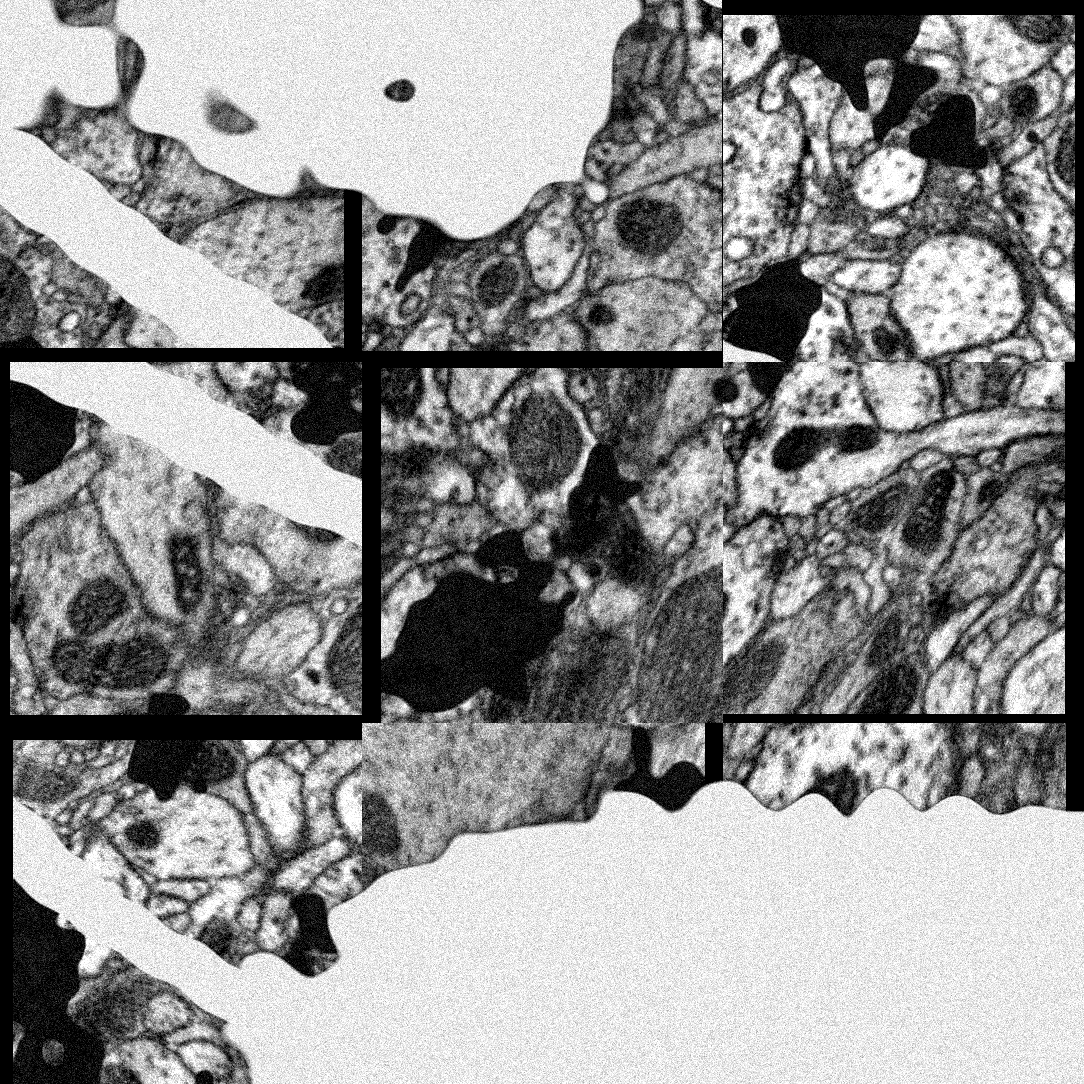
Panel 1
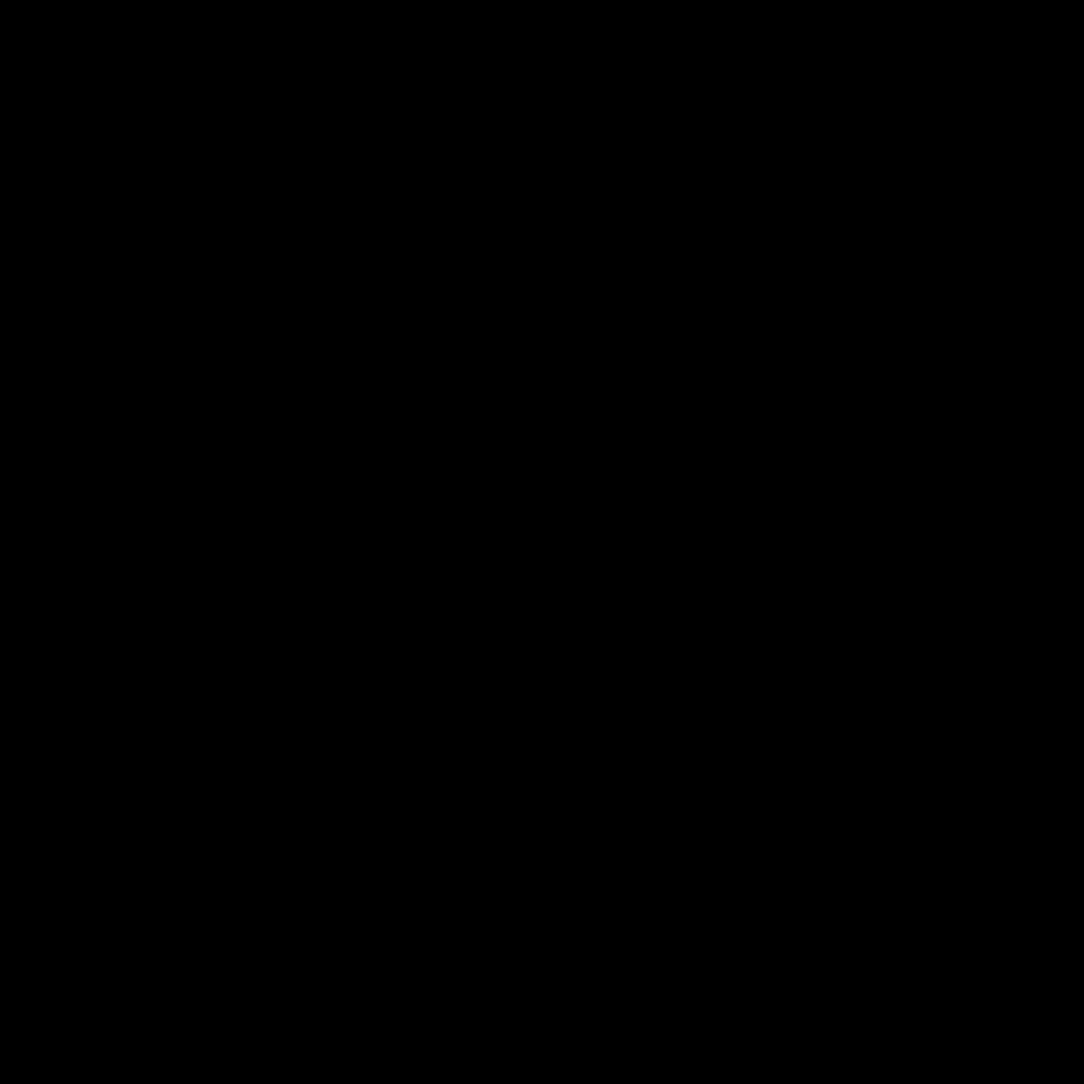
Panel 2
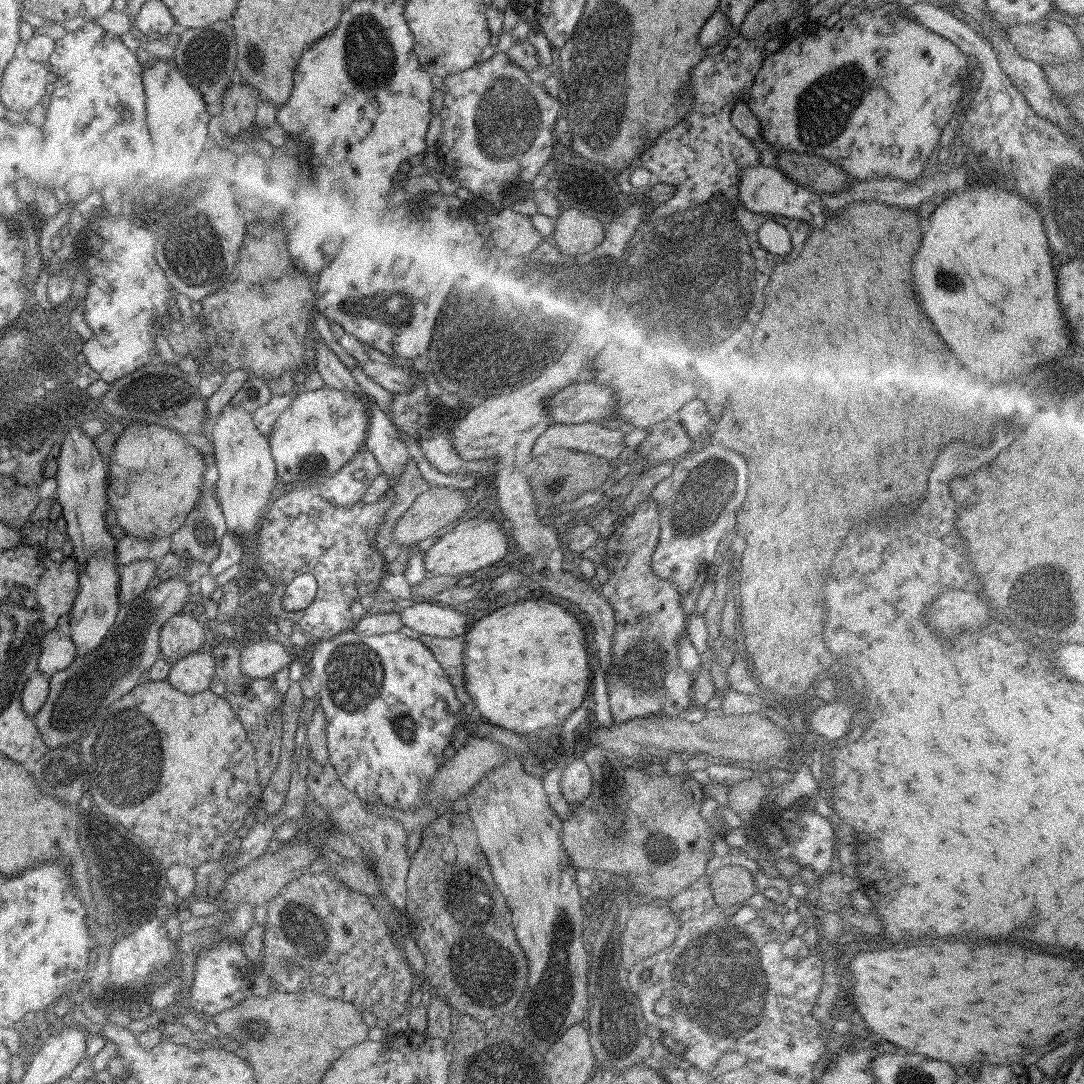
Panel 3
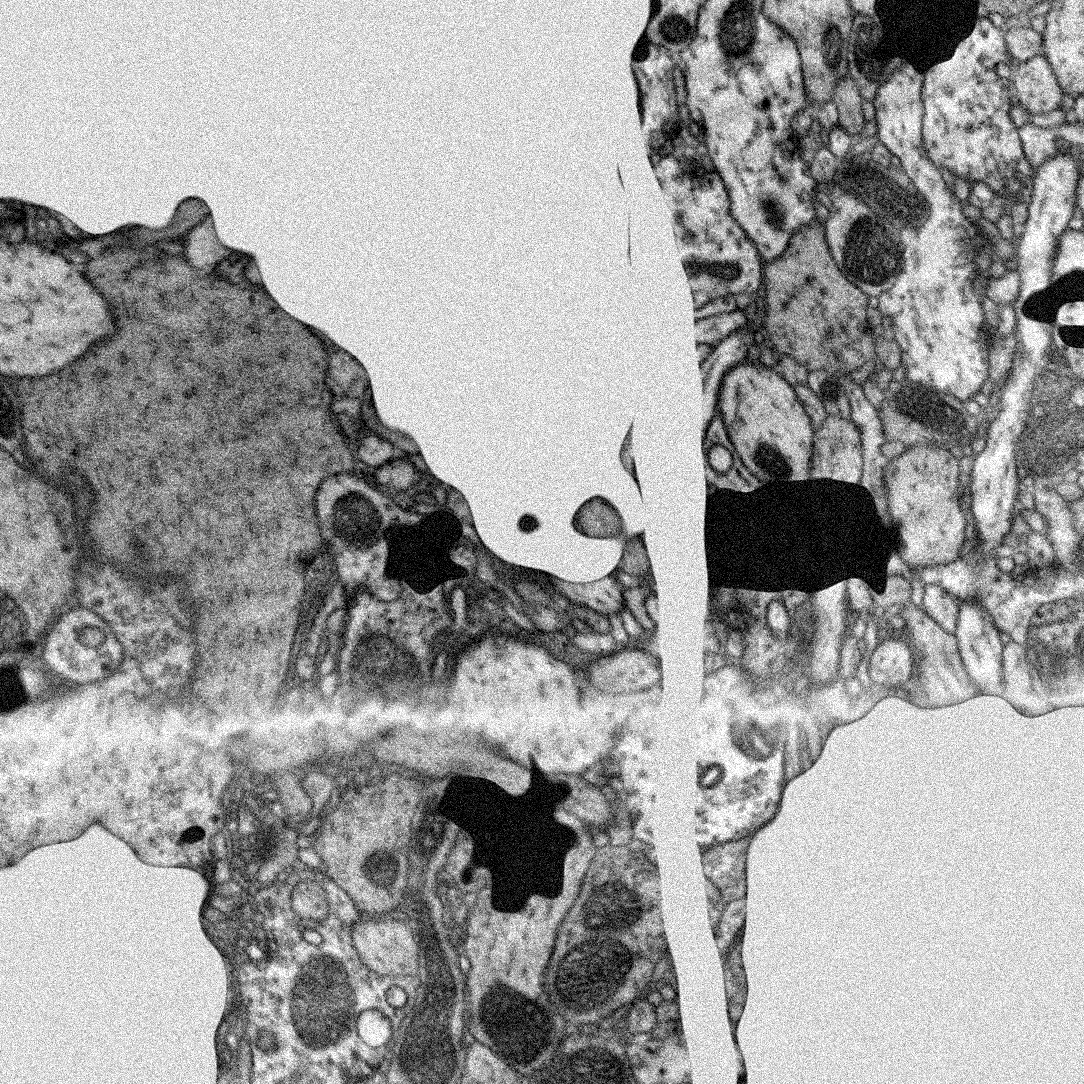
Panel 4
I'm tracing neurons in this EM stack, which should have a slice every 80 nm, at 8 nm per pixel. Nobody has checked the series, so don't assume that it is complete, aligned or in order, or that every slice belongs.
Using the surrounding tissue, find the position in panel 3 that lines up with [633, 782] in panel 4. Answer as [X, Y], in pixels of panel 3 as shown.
[439, 729]

